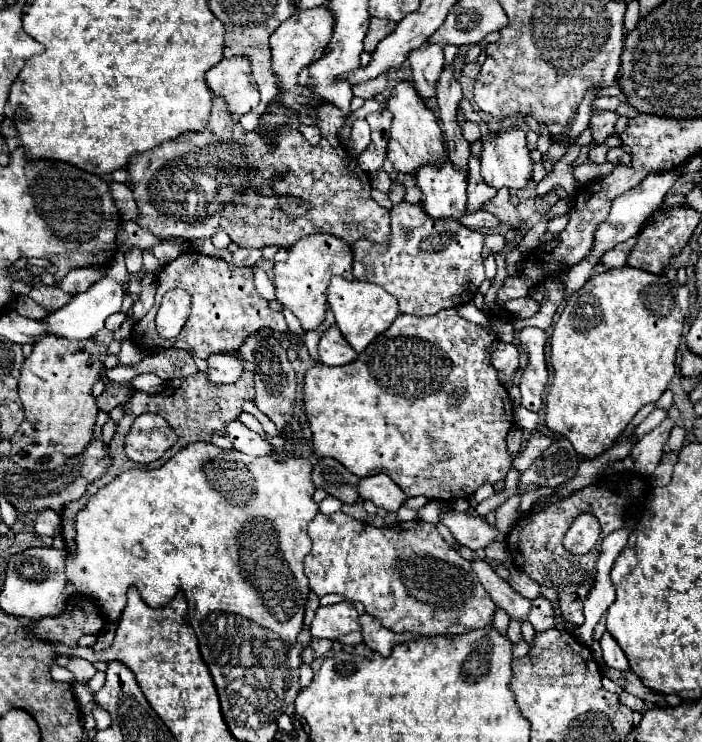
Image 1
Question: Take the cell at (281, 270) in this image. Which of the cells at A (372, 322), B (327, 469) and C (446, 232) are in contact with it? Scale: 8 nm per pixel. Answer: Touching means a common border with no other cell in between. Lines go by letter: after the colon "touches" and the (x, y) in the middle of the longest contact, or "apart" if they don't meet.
A: touches (329, 283)
B: apart
C: touches (352, 262)

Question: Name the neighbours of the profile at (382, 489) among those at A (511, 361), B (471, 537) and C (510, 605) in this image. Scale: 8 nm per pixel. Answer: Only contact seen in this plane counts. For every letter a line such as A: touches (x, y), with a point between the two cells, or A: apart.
A: apart
B: apart
C: apart

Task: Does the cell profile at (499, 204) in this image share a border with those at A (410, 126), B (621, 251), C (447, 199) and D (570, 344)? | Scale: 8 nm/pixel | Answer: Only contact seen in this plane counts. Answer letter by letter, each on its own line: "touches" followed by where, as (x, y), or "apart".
A: apart
B: apart
C: apart
D: apart

